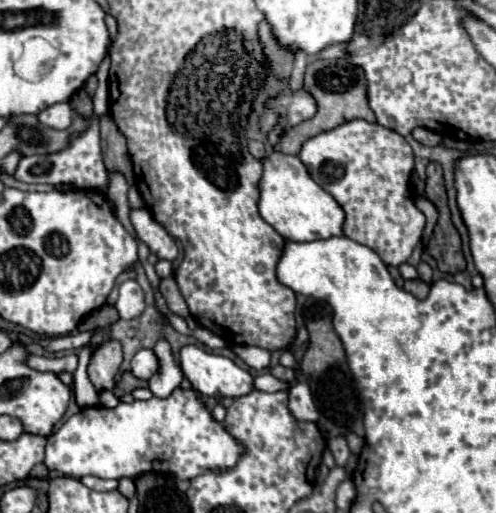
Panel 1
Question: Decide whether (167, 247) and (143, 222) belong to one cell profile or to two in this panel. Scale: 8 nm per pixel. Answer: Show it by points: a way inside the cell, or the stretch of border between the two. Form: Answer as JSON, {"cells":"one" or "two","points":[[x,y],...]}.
{"cells":"one","points":[[149,237]]}

